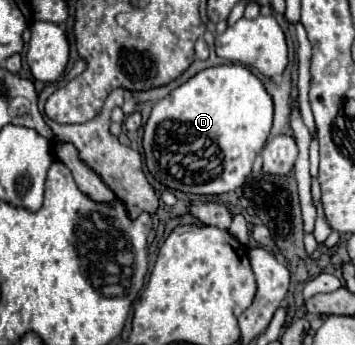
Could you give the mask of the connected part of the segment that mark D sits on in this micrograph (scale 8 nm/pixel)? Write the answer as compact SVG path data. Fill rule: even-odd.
M244 65L210 67L152 107L142 145L148 171L164 187L194 195L222 195L242 187L272 127L272 99Z

